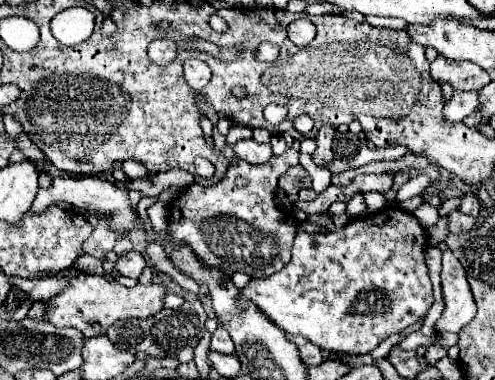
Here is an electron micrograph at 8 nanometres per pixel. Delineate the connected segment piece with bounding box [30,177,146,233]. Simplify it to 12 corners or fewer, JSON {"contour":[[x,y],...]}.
{"contour":[[54,177],[32,213],[68,201],[110,229],[146,231],[128,191],[98,177]]}

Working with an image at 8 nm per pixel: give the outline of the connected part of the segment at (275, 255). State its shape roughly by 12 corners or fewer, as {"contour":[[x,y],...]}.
{"contour":[[286,149],[236,161],[170,205],[166,239],[208,267],[268,277],[298,223],[274,203]]}

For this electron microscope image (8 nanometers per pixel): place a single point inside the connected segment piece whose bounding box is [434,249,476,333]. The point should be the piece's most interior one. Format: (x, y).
(460, 308)

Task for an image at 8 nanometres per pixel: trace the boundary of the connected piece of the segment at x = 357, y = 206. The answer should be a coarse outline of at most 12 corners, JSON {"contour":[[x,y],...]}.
{"contour":[[352,195],[348,213],[352,219],[368,215],[362,195]]}

